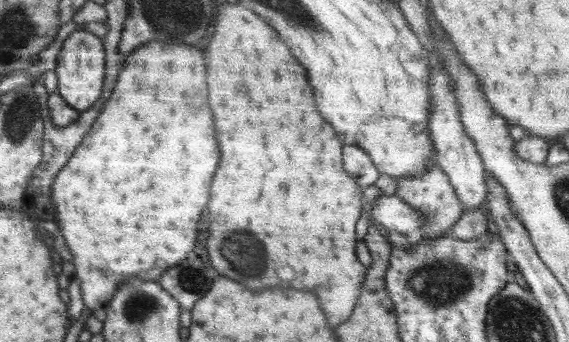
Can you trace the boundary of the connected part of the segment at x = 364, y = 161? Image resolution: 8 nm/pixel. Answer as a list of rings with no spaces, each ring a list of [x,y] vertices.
[[[344,145],[342,149],[342,159],[344,159],[344,169],[350,173],[352,179],[362,187],[375,183],[380,173],[370,160],[370,157],[355,145]]]

